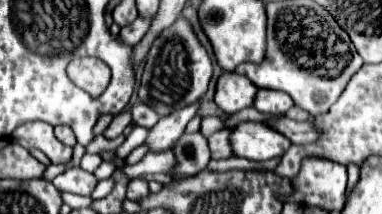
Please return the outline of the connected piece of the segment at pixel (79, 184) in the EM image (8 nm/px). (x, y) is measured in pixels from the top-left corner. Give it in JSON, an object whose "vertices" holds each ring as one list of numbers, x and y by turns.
{"vertices":[[80,167,76,169,68,169,66,173,58,175,52,181,60,191,68,191,68,193,76,193,76,195,90,195,98,183,94,173,88,173]]}

